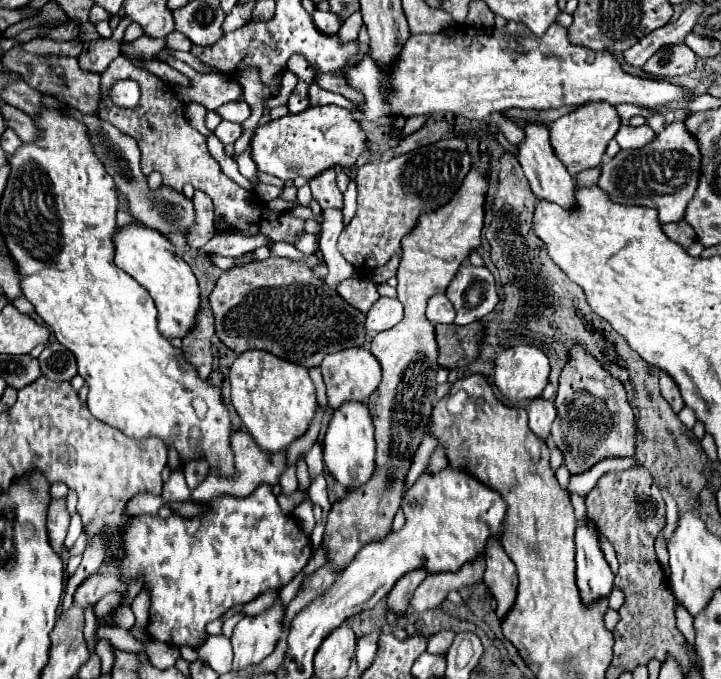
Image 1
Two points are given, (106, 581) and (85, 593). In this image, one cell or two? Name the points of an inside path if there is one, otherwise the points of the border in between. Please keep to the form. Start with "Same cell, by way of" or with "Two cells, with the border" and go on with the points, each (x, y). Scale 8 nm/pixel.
Same cell, by way of (92, 584)

